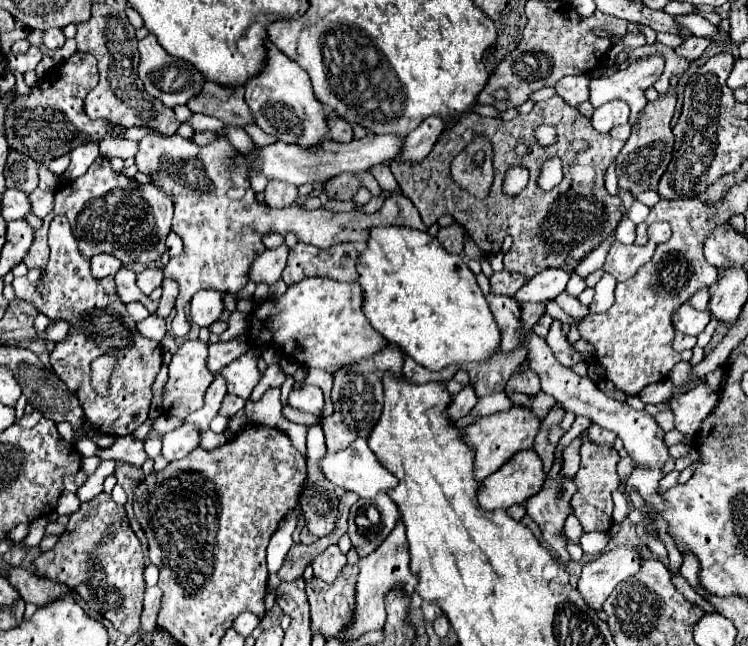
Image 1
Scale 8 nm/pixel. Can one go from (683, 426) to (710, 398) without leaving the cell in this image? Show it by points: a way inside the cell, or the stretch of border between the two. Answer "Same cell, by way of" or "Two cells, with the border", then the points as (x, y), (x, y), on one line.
Same cell, by way of (703, 409)

